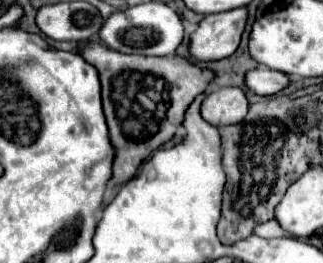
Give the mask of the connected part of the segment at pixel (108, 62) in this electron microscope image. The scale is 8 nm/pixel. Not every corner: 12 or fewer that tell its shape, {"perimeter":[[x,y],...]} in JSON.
{"perimeter":[[83,41],[115,147],[111,185],[183,123],[215,73]]}

